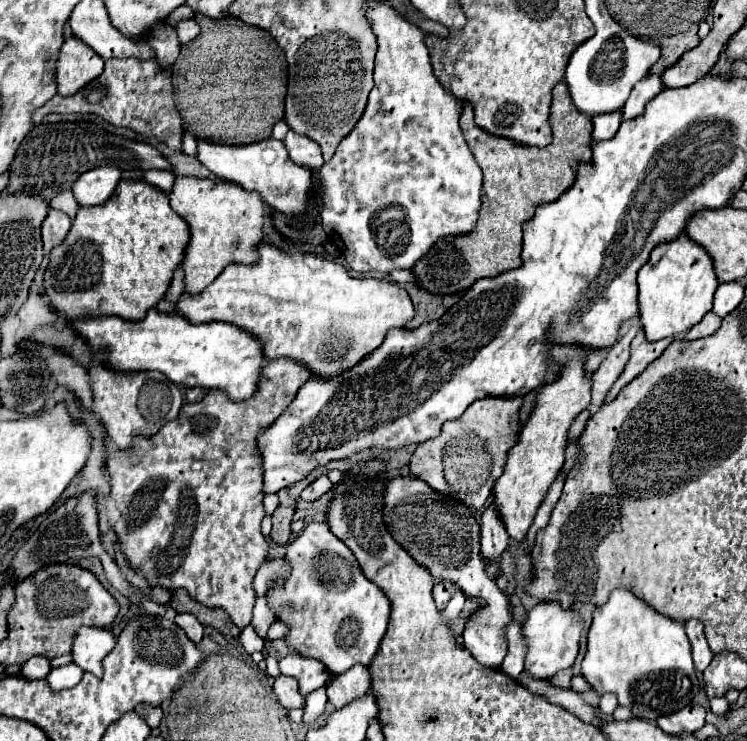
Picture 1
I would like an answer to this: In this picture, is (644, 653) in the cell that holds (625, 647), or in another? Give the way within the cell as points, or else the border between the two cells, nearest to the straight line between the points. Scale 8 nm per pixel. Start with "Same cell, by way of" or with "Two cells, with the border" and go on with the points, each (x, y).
Same cell, by way of (635, 650)

